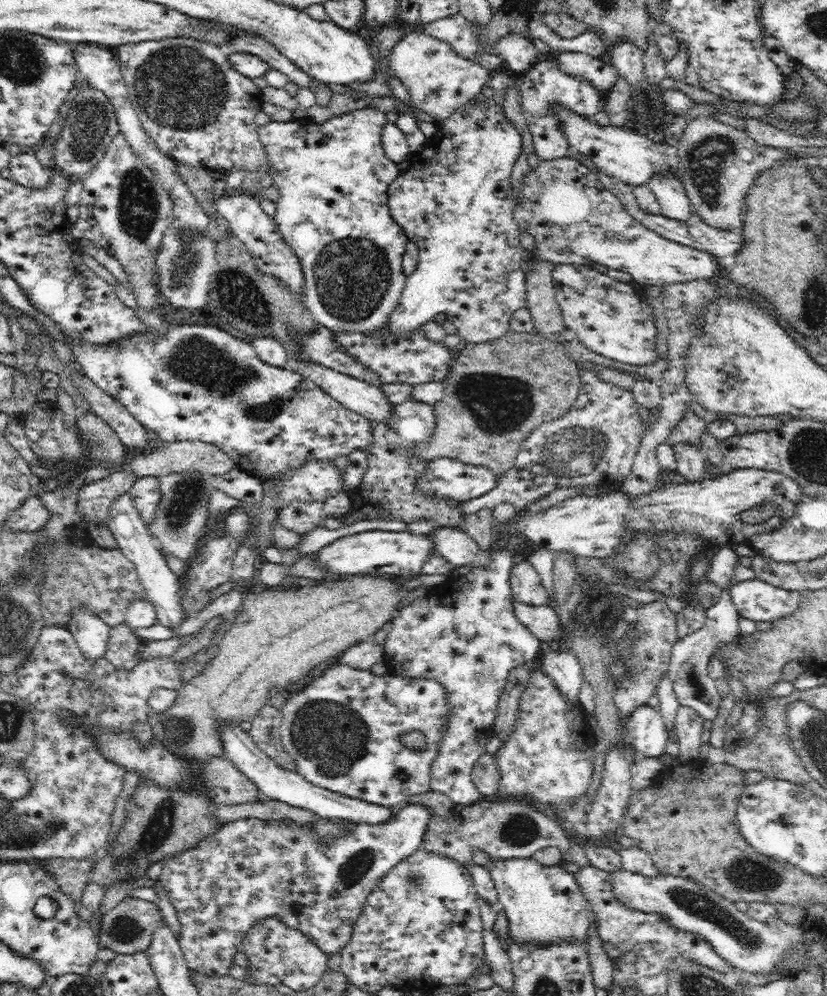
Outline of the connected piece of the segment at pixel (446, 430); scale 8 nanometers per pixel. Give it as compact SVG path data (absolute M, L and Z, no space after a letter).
M509 328L500 338L496 340L490 340L488 342L462 343L460 347L455 351L454 359L452 360L453 368L445 380L445 392L444 398L434 404L435 417L436 417L436 428L432 432L432 436L423 440L421 444L416 444L410 447L410 451L425 461L434 460L436 458L454 458L461 460L464 464L472 464L474 466L486 467L496 473L505 473L507 470L514 466L518 450L521 444L527 439L526 436L530 434L535 428L538 428L540 424L546 421L553 421L558 417L564 416L570 406L574 404L579 390L581 388L581 379L579 376L579 366L573 360L569 360L569 357L564 353L561 345L550 342L547 338L544 338L538 332L516 332Z

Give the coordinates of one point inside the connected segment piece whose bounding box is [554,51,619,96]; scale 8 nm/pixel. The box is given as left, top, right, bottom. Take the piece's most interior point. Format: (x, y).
(599, 71)

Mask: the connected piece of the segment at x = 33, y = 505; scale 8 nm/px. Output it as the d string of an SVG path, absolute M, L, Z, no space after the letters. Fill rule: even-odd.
M38 496L26 499L6 520L6 529L12 532L34 532L42 530L50 520L49 510Z

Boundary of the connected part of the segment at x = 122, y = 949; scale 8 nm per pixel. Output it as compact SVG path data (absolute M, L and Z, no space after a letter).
M126 897L116 907L102 915L99 944L102 948L110 948L116 954L134 954L147 952L154 930L164 921L160 908L154 901L146 901L134 897Z

